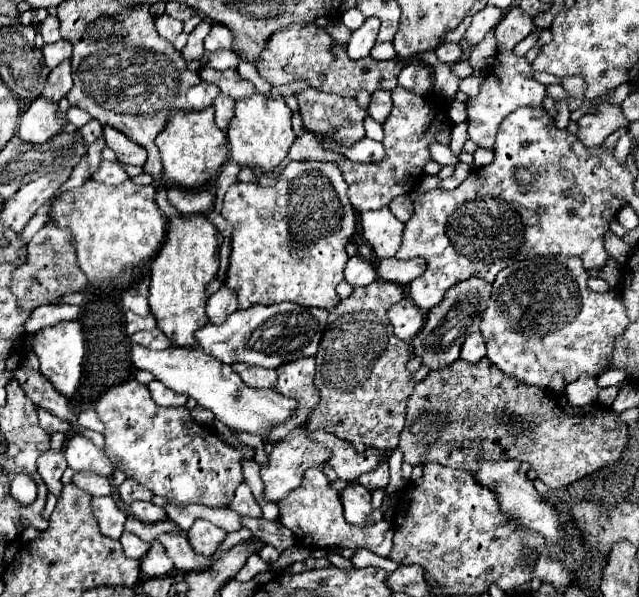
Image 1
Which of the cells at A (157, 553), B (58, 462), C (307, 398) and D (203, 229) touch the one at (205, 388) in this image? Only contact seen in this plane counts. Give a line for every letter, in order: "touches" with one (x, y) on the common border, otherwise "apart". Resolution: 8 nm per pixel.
A: apart
B: apart
C: touches (289, 397)
D: touches (184, 346)

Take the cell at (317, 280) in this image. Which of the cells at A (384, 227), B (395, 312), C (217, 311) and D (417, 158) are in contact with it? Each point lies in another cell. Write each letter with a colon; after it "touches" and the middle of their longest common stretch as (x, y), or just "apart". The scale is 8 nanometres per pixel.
A: touches (357, 222)
B: apart
C: touches (234, 290)
D: touches (347, 188)

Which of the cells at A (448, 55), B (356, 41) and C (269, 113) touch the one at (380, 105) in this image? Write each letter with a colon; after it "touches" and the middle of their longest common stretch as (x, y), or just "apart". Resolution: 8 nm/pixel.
A: apart
B: apart
C: apart

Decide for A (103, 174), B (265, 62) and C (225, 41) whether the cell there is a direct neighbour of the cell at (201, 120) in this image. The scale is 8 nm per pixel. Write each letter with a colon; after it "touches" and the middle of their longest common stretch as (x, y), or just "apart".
A: apart
B: apart
C: apart

